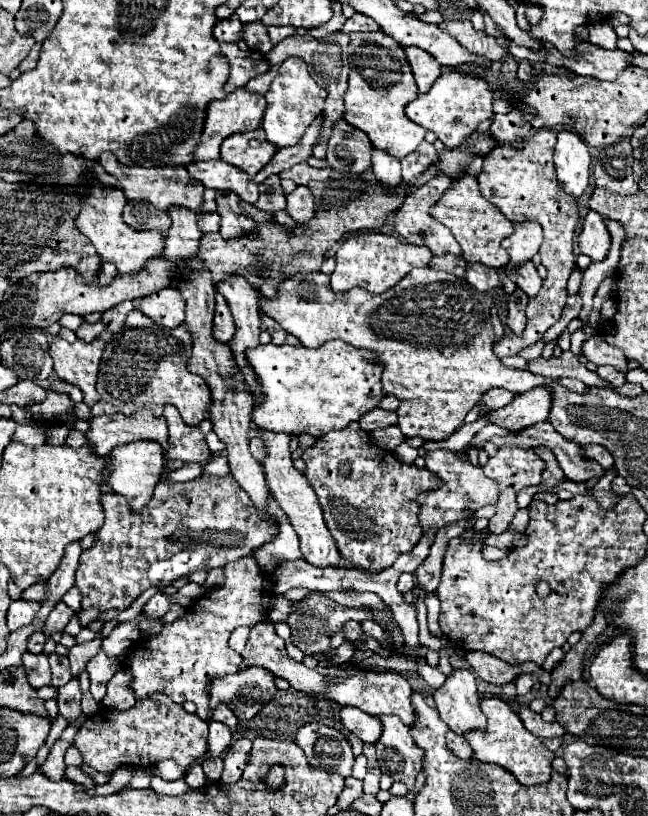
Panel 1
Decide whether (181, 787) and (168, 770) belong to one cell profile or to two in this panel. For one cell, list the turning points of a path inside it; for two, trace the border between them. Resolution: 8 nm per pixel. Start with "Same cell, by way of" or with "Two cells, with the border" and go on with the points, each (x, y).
Two cells, with the border (153, 776), (162, 777), (162, 779), (165, 779), (166, 781), (174, 781), (174, 779), (180, 779), (180, 777), (183, 777)

